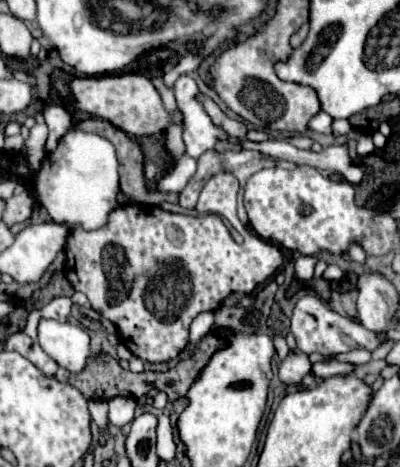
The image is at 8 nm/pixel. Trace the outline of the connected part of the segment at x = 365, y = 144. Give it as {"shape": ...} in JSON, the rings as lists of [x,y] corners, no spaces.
{"shape":[[[360,136],[358,138],[358,146],[356,146],[356,152],[358,156],[368,156],[374,152],[374,144],[372,144],[372,136]]]}

